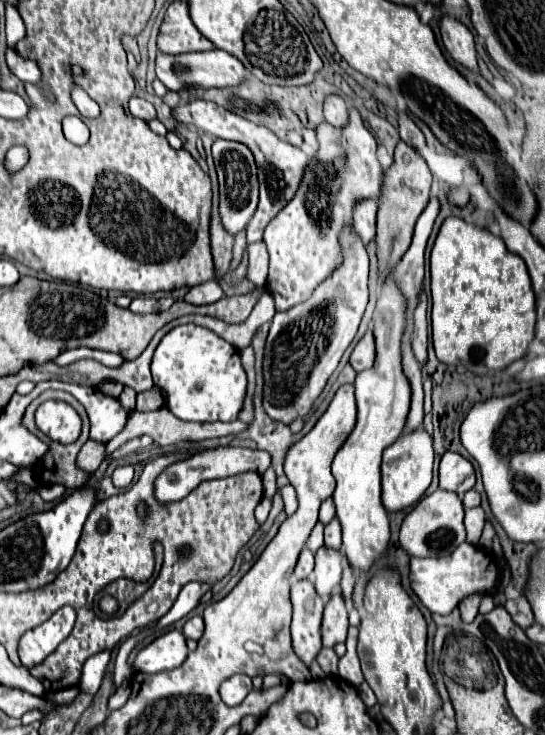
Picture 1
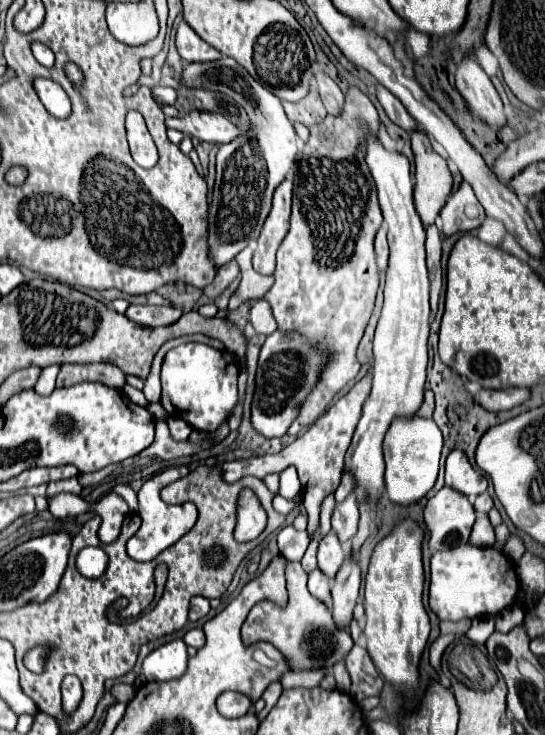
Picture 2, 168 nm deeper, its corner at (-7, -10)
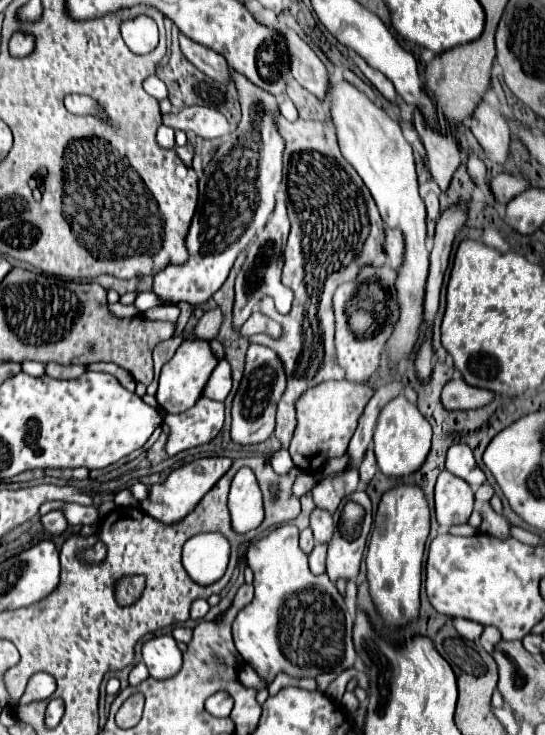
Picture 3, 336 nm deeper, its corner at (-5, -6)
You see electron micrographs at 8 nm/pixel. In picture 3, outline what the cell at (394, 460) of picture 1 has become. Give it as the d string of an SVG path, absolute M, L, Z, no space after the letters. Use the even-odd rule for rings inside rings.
M397 395L379 413L375 435L373 435L373 449L375 449L377 465L385 475L389 477L409 475L423 465L431 449L431 425L419 413L419 409L405 399L405 395Z

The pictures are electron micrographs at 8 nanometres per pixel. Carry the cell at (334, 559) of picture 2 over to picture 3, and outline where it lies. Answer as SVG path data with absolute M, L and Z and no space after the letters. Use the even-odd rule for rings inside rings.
M315 507L311 513L311 529L315 535L317 543L329 543L331 539L331 531L333 531L333 517L329 511Z

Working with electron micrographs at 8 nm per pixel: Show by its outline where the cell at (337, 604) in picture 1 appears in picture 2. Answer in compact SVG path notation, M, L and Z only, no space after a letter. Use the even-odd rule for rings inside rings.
M347 557L347 563L343 563L341 571L337 573L337 579L331 587L333 595L333 621L337 629L349 629L353 619L353 607L357 603L359 595L359 565L355 559Z

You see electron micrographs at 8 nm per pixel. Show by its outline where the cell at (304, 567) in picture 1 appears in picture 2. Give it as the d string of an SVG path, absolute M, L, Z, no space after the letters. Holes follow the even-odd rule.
M311 539L311 543L309 543L309 547L307 547L307 553L305 553L305 557L303 557L303 569L307 571L307 573L311 573L315 567L317 567L317 541L315 539Z

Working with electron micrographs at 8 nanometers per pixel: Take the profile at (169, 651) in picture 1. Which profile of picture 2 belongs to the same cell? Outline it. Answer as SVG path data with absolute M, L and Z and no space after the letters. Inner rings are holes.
M175 639L157 647L143 661L143 675L147 681L169 681L177 679L187 671L187 645L183 639Z

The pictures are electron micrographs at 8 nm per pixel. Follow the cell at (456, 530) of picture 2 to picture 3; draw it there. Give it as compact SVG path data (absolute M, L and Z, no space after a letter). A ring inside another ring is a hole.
M443 469L435 485L435 515L441 531L447 531L451 525L467 523L473 511L473 491L457 475Z

